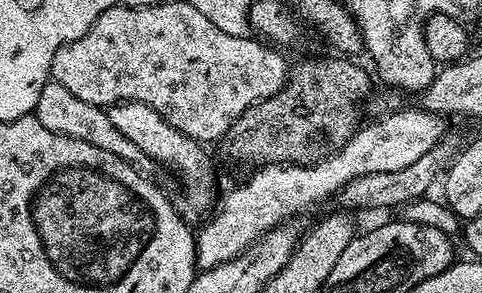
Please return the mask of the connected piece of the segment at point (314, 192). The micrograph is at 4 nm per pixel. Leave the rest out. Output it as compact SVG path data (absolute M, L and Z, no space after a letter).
M416 108L416 110L395 110L392 114L387 114L384 118L379 118L376 122L371 122L368 124L360 125L359 129L356 130L355 134L351 139L349 139L344 146L342 146L338 152L331 154L328 158L323 158L319 162L314 162L312 166L297 166L294 164L265 164L259 169L254 171L255 175L248 180L244 186L239 186L236 190L231 190L227 195L220 197L218 199L217 205L214 207L213 213L198 227L195 234L195 260L196 263L203 270L211 270L215 266L221 265L223 262L228 262L230 258L236 258L238 254L243 253L252 242L257 241L257 239L266 232L266 230L271 230L274 226L286 223L291 220L294 214L303 214L306 212L310 206L315 206L318 202L323 202L327 197L338 195L339 191L342 190L345 184L349 184L349 180L357 180L361 176L369 176L370 174L376 174L377 172L401 172L401 168L409 168L409 164L414 164L416 160L421 160L421 156L425 156L429 151L436 149L440 145L439 141L443 138L443 133L447 130L448 119L441 114L434 114L432 110L424 110L422 108Z

